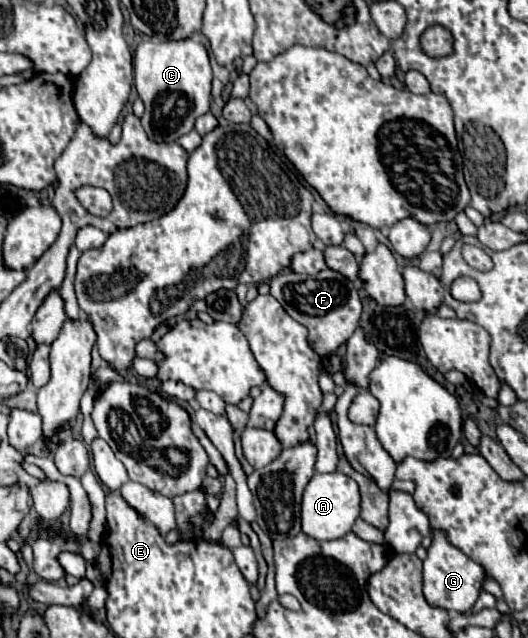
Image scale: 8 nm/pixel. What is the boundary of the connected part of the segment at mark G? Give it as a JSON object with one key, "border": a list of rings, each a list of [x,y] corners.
{"border":[[[433,529],[431,533],[431,547],[427,549],[427,559],[423,561],[423,593],[425,599],[435,605],[443,607],[447,611],[459,611],[465,613],[473,607],[477,601],[483,583],[489,579],[485,575],[483,565],[475,563],[471,557],[467,557],[463,551],[459,551],[447,537],[443,529]]]}

